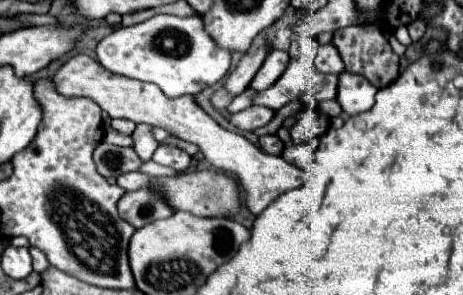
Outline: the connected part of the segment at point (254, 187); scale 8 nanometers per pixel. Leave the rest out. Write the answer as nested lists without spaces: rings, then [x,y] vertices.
[[[87,55],[71,57],[53,77],[55,89],[63,97],[87,97],[93,99],[109,117],[121,117],[135,123],[147,123],[153,127],[161,127],[169,131],[173,137],[189,141],[199,147],[203,159],[213,169],[235,177],[245,189],[245,203],[249,211],[257,217],[273,199],[283,195],[289,189],[297,189],[305,183],[305,171],[287,163],[283,157],[277,159],[259,147],[251,145],[245,137],[221,129],[197,103],[191,95],[169,99],[155,87],[153,83],[143,83],[119,75],[111,75],[111,71],[103,71],[99,61],[93,61]]]

